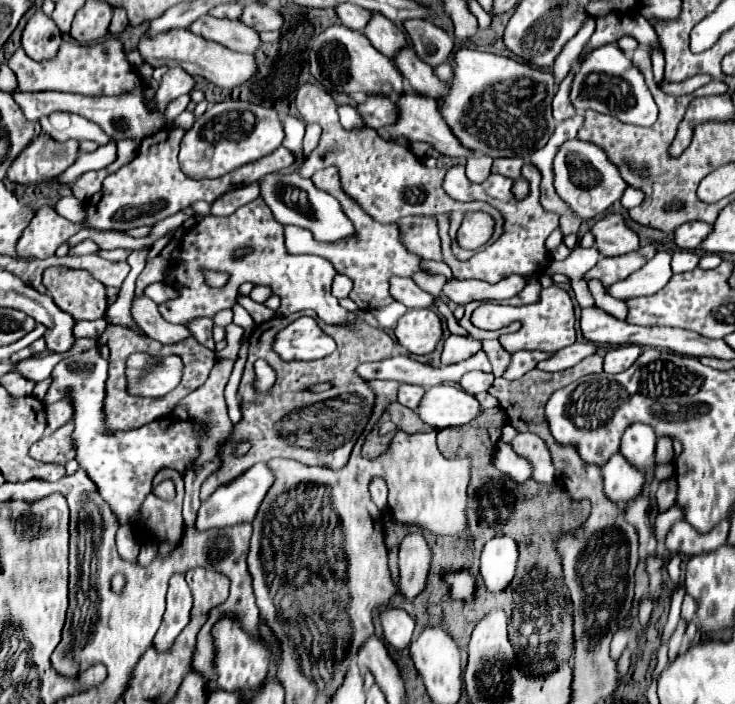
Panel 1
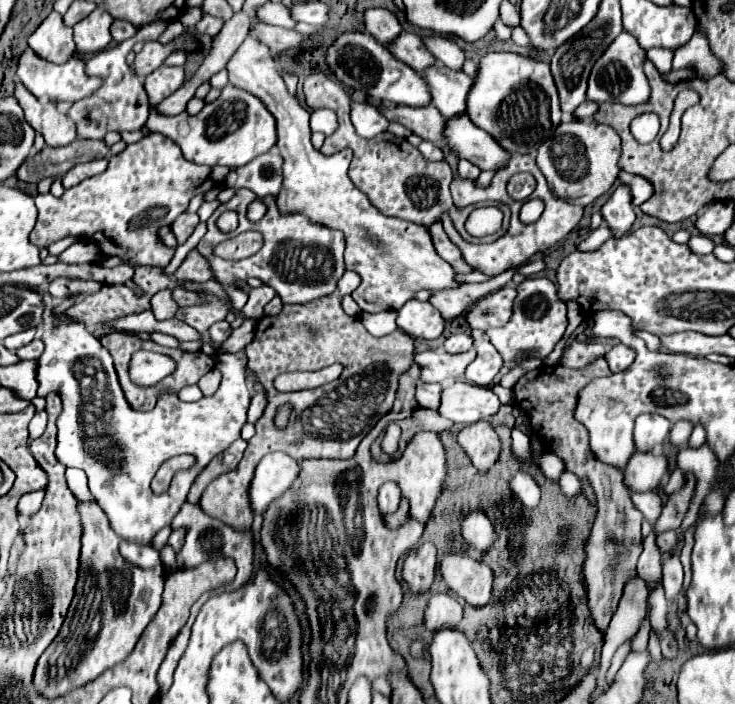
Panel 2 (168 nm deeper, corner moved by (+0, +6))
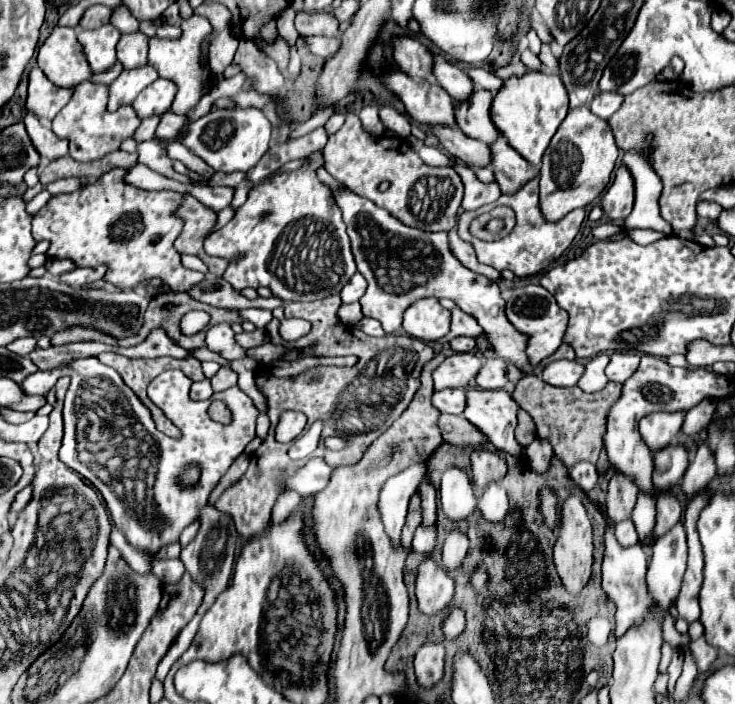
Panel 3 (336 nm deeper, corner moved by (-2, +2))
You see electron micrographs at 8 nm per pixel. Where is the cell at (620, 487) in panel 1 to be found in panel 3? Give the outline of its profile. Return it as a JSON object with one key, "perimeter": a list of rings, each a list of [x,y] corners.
{"perimeter":[[[667,446],[653,456],[653,486],[657,492],[671,490],[689,466],[689,456],[683,446]]]}

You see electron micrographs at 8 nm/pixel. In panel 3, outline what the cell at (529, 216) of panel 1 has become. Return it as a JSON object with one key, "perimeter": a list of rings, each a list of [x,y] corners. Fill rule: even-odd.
{"perimeter":[[[535,176],[533,180],[529,180],[527,184],[523,184],[523,188],[519,188],[515,192],[515,196],[509,196],[509,194],[501,194],[497,198],[497,202],[493,204],[487,204],[487,206],[481,206],[477,210],[461,210],[459,216],[457,216],[457,234],[461,240],[473,244],[475,252],[477,252],[477,260],[481,264],[489,264],[493,266],[495,270],[503,272],[503,270],[511,270],[515,276],[531,276],[531,274],[537,274],[541,272],[543,268],[547,268],[555,258],[559,258],[573,242],[573,238],[577,236],[579,228],[581,228],[581,222],[585,218],[585,210],[579,208],[579,210],[573,210],[569,212],[567,216],[563,216],[561,220],[557,222],[549,222],[545,220],[541,208],[539,208],[539,178]],[[495,206],[511,206],[517,214],[517,224],[513,228],[513,232],[507,236],[507,238],[501,238],[497,242],[483,242],[483,240],[477,240],[475,236],[469,234],[469,222],[473,218],[477,218],[479,214],[483,212],[489,212],[493,210]]]}

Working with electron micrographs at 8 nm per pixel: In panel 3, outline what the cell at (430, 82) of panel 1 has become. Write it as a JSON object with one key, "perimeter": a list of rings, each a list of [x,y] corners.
{"perimeter":[[[473,90],[473,96],[465,100],[465,104],[455,102],[455,120],[457,126],[475,140],[481,140],[485,144],[491,144],[501,134],[493,126],[489,118],[489,106],[491,106],[491,92],[489,90]]]}

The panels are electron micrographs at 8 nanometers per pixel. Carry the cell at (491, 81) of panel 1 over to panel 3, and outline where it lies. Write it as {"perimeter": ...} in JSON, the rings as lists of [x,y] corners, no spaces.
{"perimeter":[[[527,70],[523,76],[507,78],[497,90],[491,104],[491,120],[497,124],[511,148],[515,148],[531,164],[539,164],[553,134],[567,116],[567,104],[567,92],[559,76]]]}

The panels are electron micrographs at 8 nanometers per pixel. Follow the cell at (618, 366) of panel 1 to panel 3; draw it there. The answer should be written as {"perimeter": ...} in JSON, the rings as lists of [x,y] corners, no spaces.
{"perimeter":[[[615,352],[611,356],[611,362],[607,364],[607,378],[611,382],[623,384],[637,370],[639,358],[641,358],[639,352]]]}

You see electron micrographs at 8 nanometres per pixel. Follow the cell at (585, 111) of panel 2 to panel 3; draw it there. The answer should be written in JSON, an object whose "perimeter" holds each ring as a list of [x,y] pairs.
{"perimeter":[[[599,92],[595,94],[593,102],[591,102],[591,112],[595,116],[601,116],[601,118],[609,118],[613,112],[617,112],[617,108],[621,106],[623,102],[623,96],[619,94],[609,94],[609,92]]]}

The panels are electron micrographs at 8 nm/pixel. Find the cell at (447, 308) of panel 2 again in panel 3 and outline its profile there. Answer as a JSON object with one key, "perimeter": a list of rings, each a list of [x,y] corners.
{"perimeter":[[[453,308],[451,310],[451,332],[443,340],[449,342],[451,338],[457,338],[457,336],[479,338],[481,334],[483,334],[481,326],[477,324],[477,320],[473,320],[473,316],[469,316],[467,312],[461,312],[459,308]]]}

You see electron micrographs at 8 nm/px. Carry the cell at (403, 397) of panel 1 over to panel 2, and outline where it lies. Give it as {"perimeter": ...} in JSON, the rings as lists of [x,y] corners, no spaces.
{"perimeter":[[[419,382],[417,384],[415,398],[419,400],[419,406],[437,410],[439,404],[441,404],[441,390],[443,390],[441,384],[425,384],[425,382]]]}

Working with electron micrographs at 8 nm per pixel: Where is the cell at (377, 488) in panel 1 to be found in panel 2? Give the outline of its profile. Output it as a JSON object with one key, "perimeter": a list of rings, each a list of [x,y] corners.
{"perimeter":[[[385,482],[379,488],[379,512],[383,516],[393,514],[393,512],[397,512],[399,502],[401,502],[401,490],[399,490],[399,486],[395,482]]]}

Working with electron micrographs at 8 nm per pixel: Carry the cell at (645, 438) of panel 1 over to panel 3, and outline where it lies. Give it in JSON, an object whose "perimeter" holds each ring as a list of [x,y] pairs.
{"perimeter":[[[657,412],[657,414],[645,416],[639,422],[639,434],[645,440],[645,444],[649,446],[649,450],[657,452],[671,444],[673,436],[681,430],[681,424],[683,424],[683,416],[679,412],[675,414]]]}

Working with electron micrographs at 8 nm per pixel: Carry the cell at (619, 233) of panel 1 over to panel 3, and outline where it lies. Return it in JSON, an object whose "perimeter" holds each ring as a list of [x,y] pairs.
{"perimeter":[[[619,166],[613,184],[601,198],[603,212],[609,216],[609,220],[619,222],[627,218],[633,210],[633,178],[629,176],[629,170],[625,166]]]}

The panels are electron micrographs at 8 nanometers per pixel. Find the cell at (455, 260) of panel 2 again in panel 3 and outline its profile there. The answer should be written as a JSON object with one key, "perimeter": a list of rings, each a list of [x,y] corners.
{"perimeter":[[[455,230],[449,232],[449,248],[451,248],[453,256],[457,256],[457,260],[459,260],[465,268],[469,268],[469,270],[473,270],[473,272],[477,272],[477,274],[483,274],[483,276],[487,276],[489,280],[497,280],[497,278],[499,278],[499,272],[497,272],[495,268],[477,262],[473,246],[471,246],[469,242],[463,242],[463,240],[457,236]]]}

